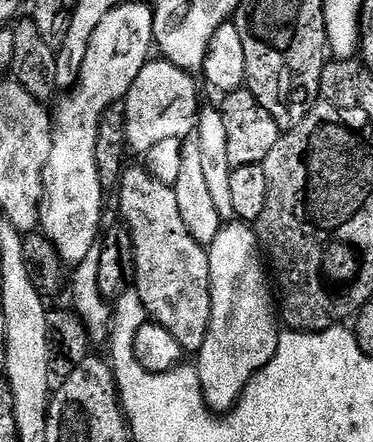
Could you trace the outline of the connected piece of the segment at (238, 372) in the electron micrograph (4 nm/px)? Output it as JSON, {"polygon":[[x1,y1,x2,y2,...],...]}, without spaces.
{"polygon":[[228,222,221,227,220,232,212,239,207,249,210,262,210,282,212,283,212,320,203,333,204,346,200,350,198,369,200,380,204,384,207,402,220,414,230,412,240,395,258,372,268,367,270,358,281,351,280,337,282,327,276,317,276,304,272,301,272,288,268,285,268,276,264,273,262,245,257,229,248,224]]}

